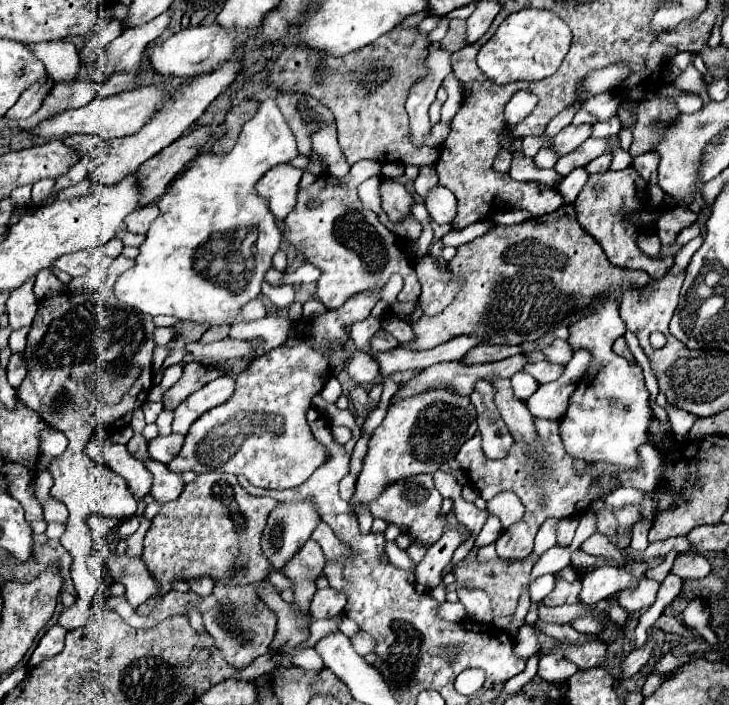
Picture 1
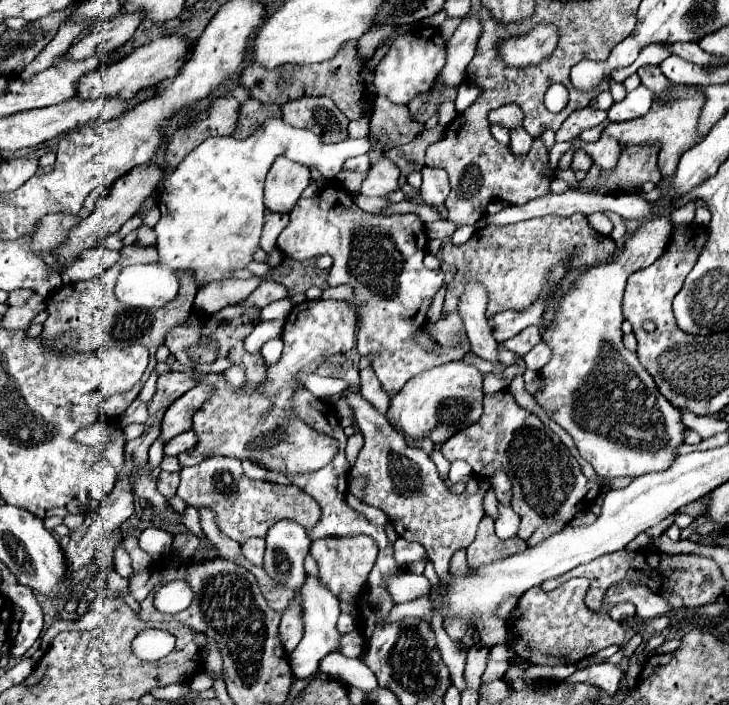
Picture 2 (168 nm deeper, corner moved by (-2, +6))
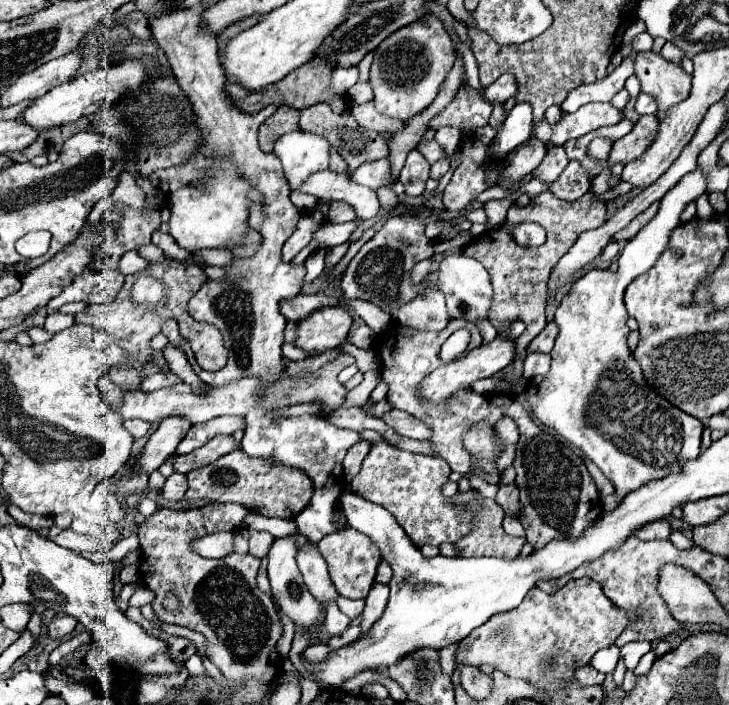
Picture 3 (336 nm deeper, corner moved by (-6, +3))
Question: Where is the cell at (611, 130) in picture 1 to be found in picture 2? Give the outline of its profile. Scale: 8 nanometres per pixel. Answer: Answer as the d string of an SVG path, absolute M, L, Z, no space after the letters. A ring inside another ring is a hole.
M640 85L638 89L630 91L624 101L614 103L606 111L608 113L608 121L610 123L622 123L622 121L630 121L630 119L642 117L642 115L646 115L654 101L656 101L656 93L650 91L648 87Z

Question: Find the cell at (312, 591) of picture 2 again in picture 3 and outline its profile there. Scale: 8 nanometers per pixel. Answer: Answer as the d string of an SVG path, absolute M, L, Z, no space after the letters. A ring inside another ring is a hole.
M308 542L306 546L300 546L296 552L296 562L298 562L298 568L304 576L304 584L322 604L330 598L332 600L336 598L338 592L332 586L332 580L328 576L328 568L326 568L326 560L320 554L316 544Z

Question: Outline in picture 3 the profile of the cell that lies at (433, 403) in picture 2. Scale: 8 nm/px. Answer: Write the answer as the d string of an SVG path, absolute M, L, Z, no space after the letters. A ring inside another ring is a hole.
M496 336L492 342L488 344L482 344L474 350L470 350L466 356L458 358L458 360L452 360L440 368L436 368L430 376L426 376L420 384L420 392L422 396L426 396L426 400L430 402L444 402L448 400L458 388L462 386L468 386L472 384L474 380L480 380L480 378L490 378L494 374L498 374L502 368L506 368L512 360L514 360L514 354L516 354L516 344L514 340L506 338L506 336Z

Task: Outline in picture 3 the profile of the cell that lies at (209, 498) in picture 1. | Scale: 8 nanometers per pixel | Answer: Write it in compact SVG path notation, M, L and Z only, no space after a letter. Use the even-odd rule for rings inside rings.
M242 450L228 452L220 456L216 462L208 464L206 468L192 470L188 474L188 494L186 498L210 498L216 502L236 502L246 506L250 512L262 516L278 516L278 518L296 518L300 510L310 504L314 494L312 480L302 472L290 466L284 466L276 460L252 458Z

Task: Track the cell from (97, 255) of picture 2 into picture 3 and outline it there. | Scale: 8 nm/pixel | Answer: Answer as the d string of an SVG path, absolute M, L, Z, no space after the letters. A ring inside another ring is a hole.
M128 252L124 254L124 258L120 260L120 272L122 274L140 274L142 270L148 268L148 262L138 254L138 252Z

